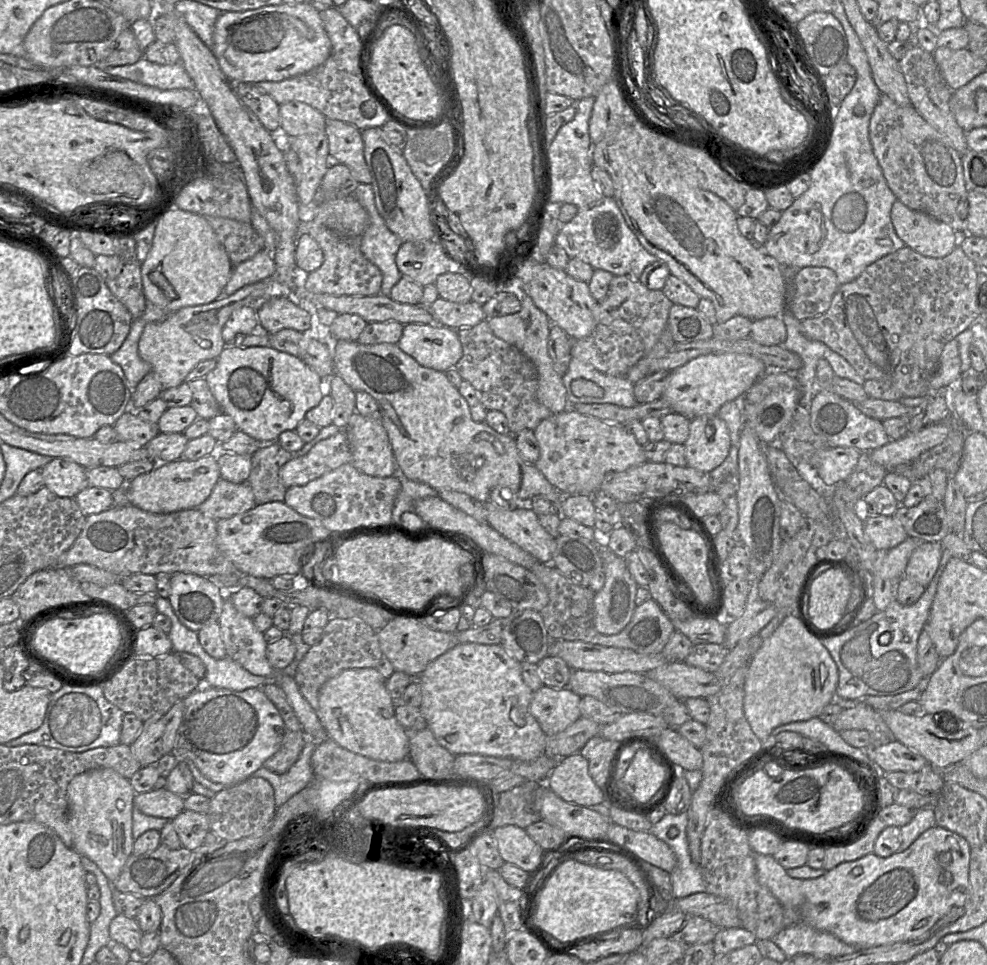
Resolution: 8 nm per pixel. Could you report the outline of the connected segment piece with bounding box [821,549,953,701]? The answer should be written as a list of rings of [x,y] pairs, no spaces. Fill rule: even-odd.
[[[943,549],[934,577],[921,597],[912,605],[901,605],[892,599],[884,611],[834,637],[821,640],[838,670],[835,700],[859,701],[867,696],[893,696],[915,688],[923,681],[917,664],[917,644],[927,622],[940,576],[953,557]]]

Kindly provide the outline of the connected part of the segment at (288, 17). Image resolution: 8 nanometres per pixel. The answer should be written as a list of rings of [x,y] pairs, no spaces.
[[[313,3],[265,6],[242,12],[222,12],[214,25],[211,51],[230,83],[279,82],[305,74],[331,54],[331,41]]]

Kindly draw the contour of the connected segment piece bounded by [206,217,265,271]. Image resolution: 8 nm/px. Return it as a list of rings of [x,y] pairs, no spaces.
[[[206,217],[206,219],[225,249],[232,264],[232,271],[234,267],[251,259],[258,252],[265,249],[264,239],[257,233],[251,223],[239,222],[222,217]]]

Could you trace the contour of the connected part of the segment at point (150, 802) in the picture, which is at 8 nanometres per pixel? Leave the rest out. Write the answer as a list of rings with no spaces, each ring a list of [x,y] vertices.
[[[166,788],[152,789],[136,794],[134,806],[146,815],[173,820],[184,810],[184,797]]]

